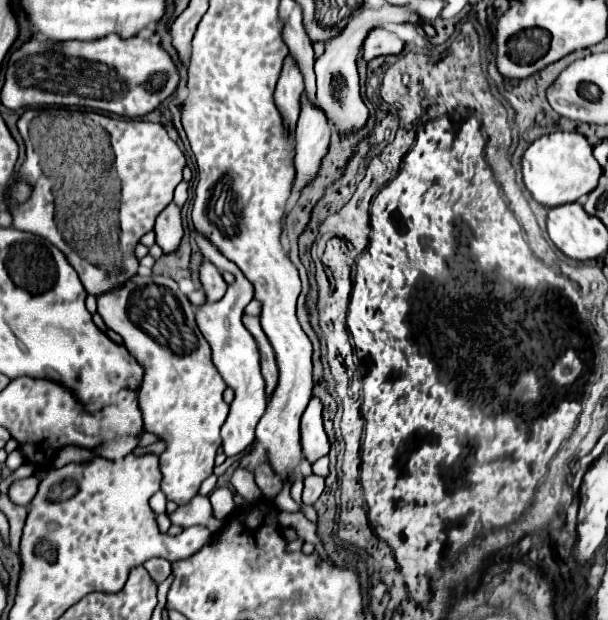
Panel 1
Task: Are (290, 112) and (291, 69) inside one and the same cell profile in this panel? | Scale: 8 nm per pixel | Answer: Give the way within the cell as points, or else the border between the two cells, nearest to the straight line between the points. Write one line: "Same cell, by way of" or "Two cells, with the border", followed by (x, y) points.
Same cell, by way of (289, 91)

